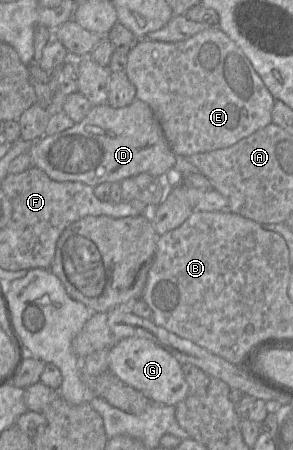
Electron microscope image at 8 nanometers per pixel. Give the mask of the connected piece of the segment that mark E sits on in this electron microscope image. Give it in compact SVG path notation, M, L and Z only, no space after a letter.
M207 28L179 42L140 39L127 54L125 73L136 88L135 98L149 105L176 156L232 146L272 123L275 98L243 51L219 28Z

